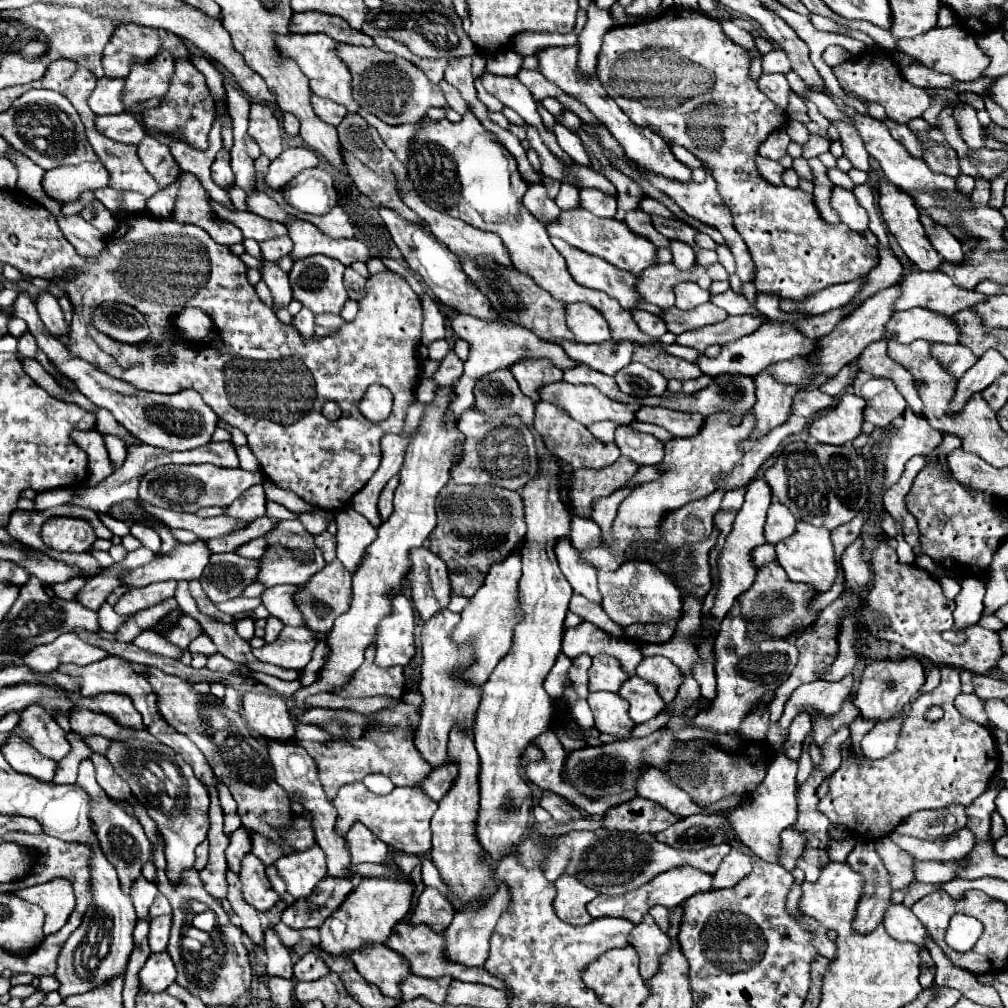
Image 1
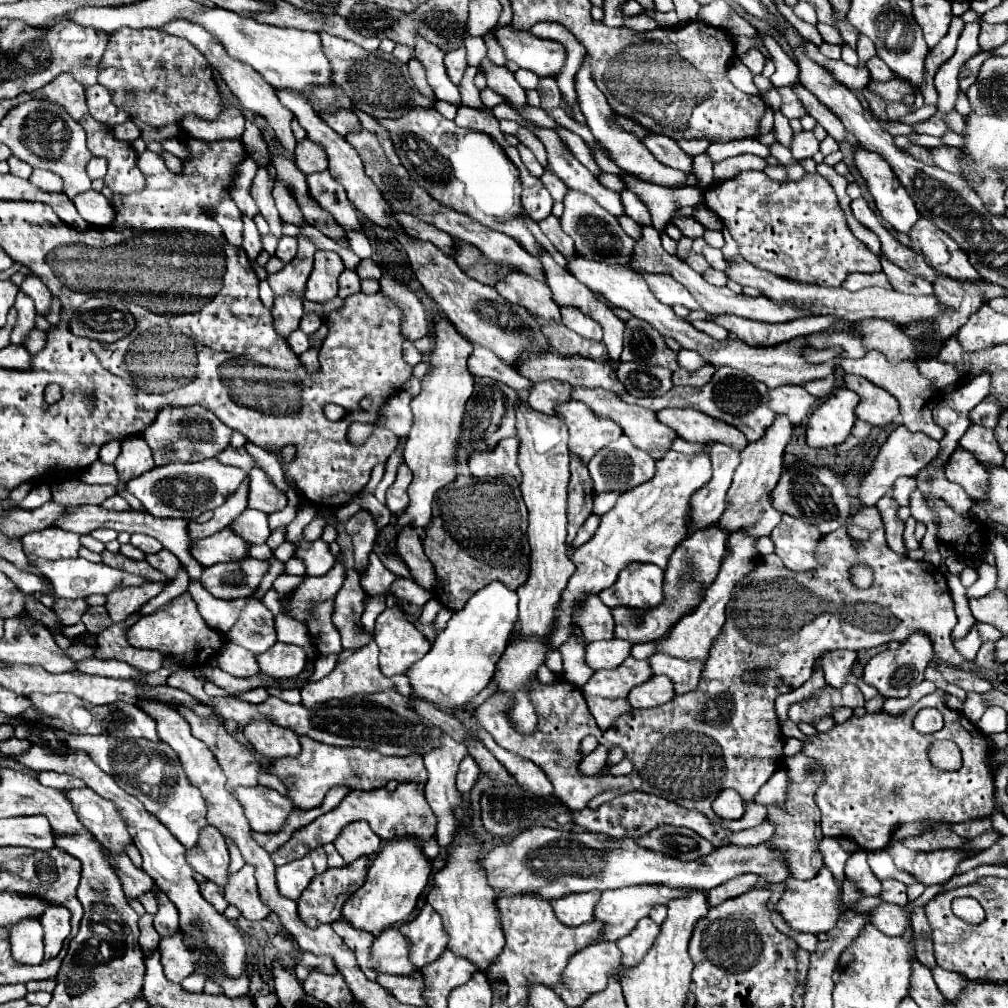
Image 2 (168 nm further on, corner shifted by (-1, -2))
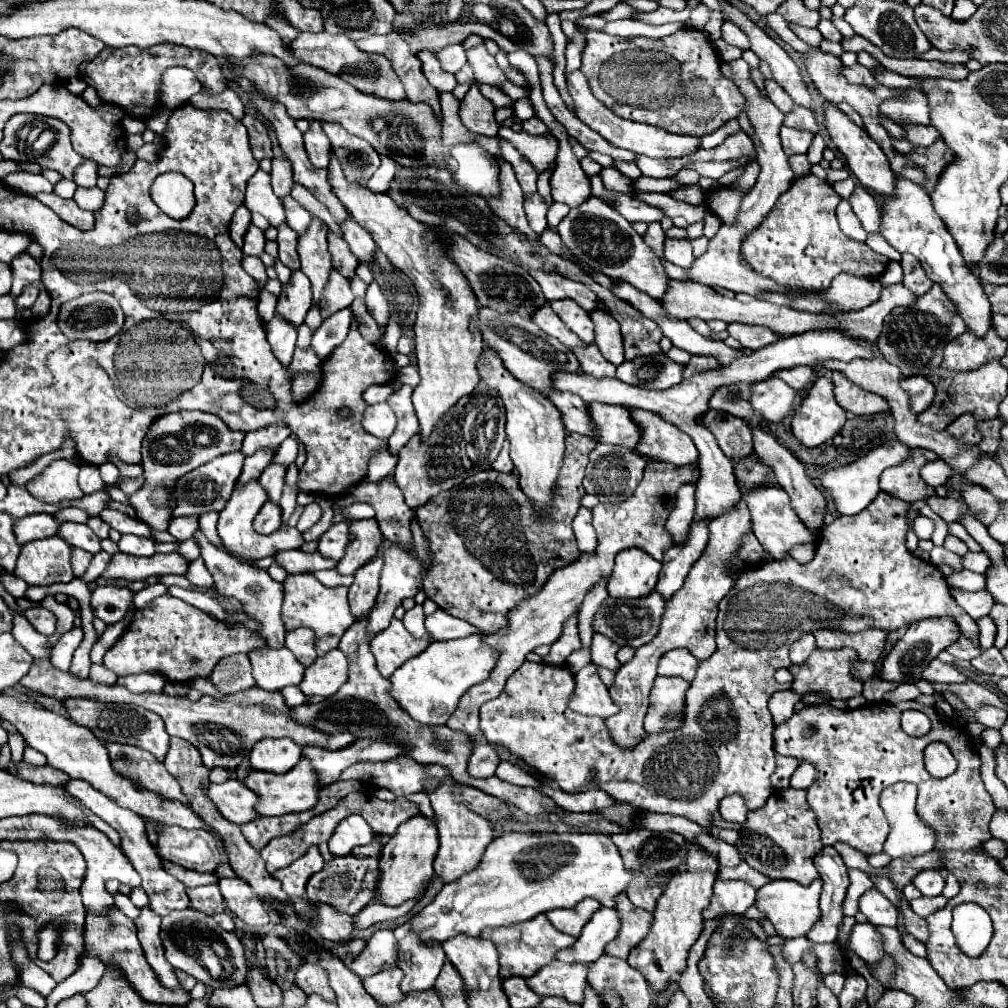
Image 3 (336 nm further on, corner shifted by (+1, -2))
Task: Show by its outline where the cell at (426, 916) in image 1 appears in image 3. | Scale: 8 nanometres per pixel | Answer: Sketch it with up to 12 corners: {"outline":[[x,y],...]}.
{"outline":[[408,924],[396,928],[400,990],[430,990],[446,960]]}

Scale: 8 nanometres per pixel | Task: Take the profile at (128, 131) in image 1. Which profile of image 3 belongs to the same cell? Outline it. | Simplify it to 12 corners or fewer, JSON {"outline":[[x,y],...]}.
{"outline":[[126,114],[122,128],[126,134],[142,134],[146,124]]}

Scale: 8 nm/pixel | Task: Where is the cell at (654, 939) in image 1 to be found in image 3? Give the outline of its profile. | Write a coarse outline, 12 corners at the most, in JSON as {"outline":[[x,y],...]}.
{"outline":[[626,892],[614,898],[618,938],[606,954],[626,960],[646,938],[652,914],[636,908]]}

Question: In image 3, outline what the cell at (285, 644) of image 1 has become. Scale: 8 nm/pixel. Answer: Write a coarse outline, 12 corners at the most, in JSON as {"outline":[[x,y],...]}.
{"outline":[[288,648],[248,654],[256,686],[298,686],[304,666]]}

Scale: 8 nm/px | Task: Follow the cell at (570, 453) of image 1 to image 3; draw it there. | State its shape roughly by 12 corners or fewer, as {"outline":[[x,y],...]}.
{"outline":[[592,402],[598,442],[634,448],[642,430],[628,408]]}

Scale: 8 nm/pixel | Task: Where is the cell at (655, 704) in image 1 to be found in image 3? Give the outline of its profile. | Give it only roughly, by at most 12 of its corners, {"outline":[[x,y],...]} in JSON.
{"outline":[[656,676],[644,720],[648,734],[678,730],[684,678]]}

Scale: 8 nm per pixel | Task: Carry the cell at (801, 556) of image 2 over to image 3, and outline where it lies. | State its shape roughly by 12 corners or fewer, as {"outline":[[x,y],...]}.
{"outline":[[782,488],[744,494],[752,532],[774,560],[814,540]]}

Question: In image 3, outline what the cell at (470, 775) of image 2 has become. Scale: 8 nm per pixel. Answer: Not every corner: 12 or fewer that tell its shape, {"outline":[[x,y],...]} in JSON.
{"outline":[[490,744],[474,748],[468,770],[476,778],[494,774],[500,758]]}

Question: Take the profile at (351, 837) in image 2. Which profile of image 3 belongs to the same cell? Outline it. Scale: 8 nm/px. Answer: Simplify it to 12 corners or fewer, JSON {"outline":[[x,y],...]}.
{"outline":[[348,816],[336,826],[328,846],[344,856],[372,842],[364,818]]}

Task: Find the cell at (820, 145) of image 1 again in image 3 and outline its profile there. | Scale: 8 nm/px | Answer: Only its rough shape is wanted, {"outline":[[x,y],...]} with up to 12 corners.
{"outline":[[780,128],[784,152],[806,154],[812,132]]}

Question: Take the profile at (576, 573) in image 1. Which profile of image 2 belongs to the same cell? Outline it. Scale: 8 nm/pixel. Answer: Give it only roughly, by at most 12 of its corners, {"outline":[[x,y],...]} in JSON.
{"outline":[[596,594],[572,614],[586,642],[614,638],[614,618]]}

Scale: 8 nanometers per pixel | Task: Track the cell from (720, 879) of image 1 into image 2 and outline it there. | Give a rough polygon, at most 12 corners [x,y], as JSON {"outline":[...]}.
{"outline":[[740,874],[708,892],[716,906],[740,896],[758,882],[756,874]]}

